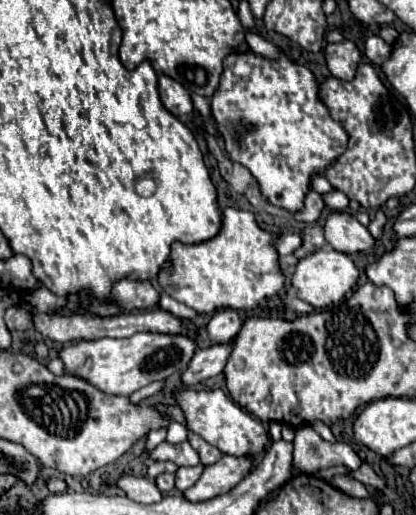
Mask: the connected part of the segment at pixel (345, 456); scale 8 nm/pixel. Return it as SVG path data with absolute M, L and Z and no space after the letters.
M311 426L299 428L293 444L293 468L305 474L315 474L337 464L349 466L351 470L361 466L361 460L351 446L343 442L325 442Z

